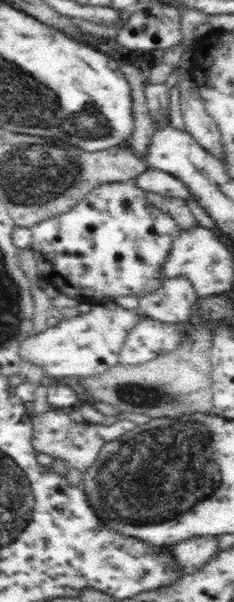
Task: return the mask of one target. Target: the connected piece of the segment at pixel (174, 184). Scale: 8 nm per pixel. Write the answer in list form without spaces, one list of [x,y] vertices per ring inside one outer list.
[[[149,168],[146,172],[137,176],[134,182],[138,185],[138,188],[158,195],[180,198],[184,201],[192,197],[188,187],[180,179],[164,171]]]

